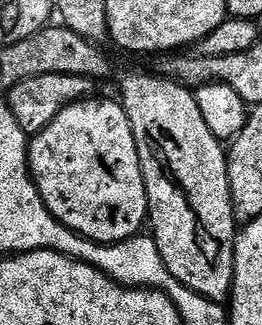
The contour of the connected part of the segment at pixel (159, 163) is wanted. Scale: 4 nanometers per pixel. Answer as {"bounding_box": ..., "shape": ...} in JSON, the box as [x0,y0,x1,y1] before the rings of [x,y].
{"bounding_box":[118,73,237,303],"shape":[[[131,73],[120,83],[118,94],[137,143],[137,155],[147,192],[149,233],[154,237],[157,251],[173,279],[197,295],[223,303],[231,296],[231,284],[235,278],[237,236],[237,218],[233,211],[227,174],[227,155],[224,146],[209,131],[209,127],[205,127],[205,119],[201,119],[201,111],[197,111],[194,92],[188,86],[159,77]]]}

